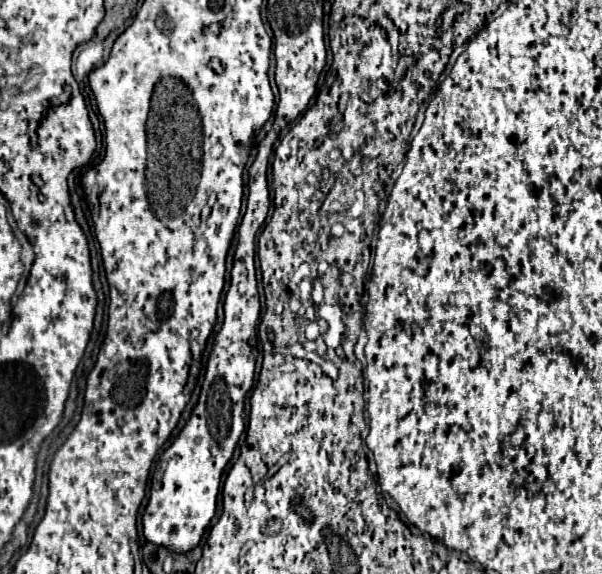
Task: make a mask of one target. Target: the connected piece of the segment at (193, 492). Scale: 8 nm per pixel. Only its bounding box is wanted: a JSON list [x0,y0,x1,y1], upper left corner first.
[142,180,270,552]

